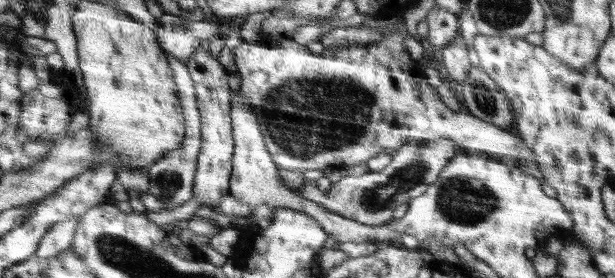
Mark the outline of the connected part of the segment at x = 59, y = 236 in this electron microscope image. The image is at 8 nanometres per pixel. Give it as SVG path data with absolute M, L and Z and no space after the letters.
M69 219L69 221L59 221L51 229L47 229L42 241L39 241L38 249L35 255L39 259L50 259L59 252L65 251L71 247L75 226L79 219Z

